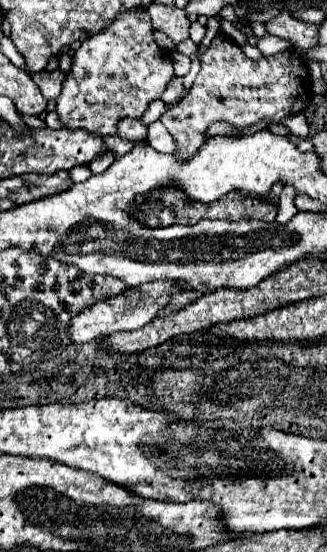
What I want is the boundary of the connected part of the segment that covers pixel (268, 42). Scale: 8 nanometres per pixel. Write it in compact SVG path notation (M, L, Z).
M266 35L264 39L258 41L258 47L264 55L276 55L276 53L282 53L282 51L292 51L294 45L286 39L280 39L280 37L274 37L274 35Z

